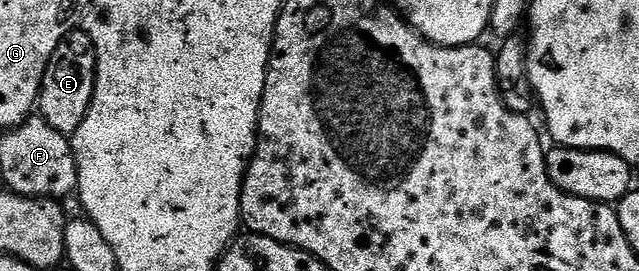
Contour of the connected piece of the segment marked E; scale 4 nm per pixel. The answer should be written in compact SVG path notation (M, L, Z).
M73 29L57 45L52 59L45 69L42 89L39 93L38 113L50 127L66 136L73 136L77 127L86 118L87 109L94 94L94 81L97 73L97 61L94 45L87 30Z

